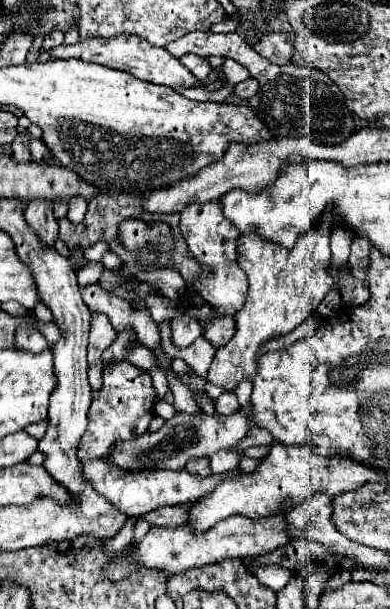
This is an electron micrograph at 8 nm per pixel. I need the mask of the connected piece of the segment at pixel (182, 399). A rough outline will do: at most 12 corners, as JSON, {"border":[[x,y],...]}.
{"border":[[168,382],[176,412],[198,414],[192,392],[178,382]]}

